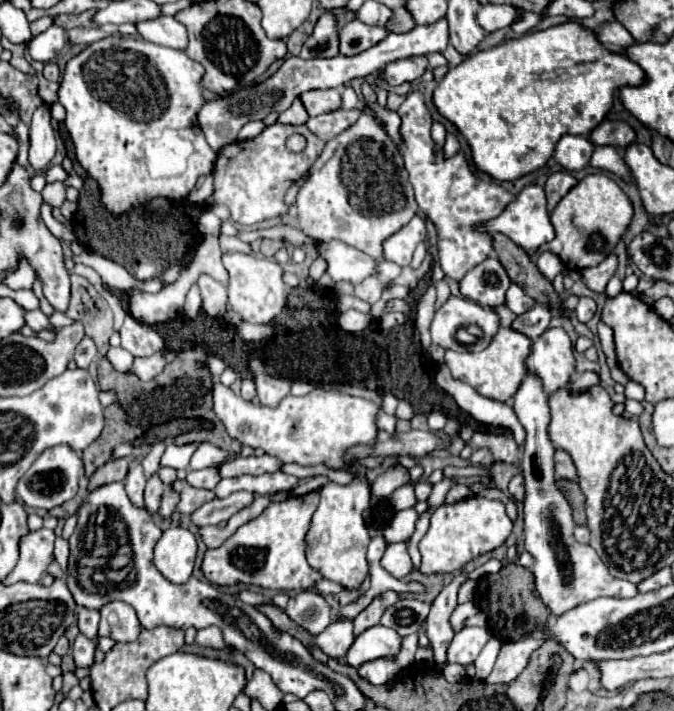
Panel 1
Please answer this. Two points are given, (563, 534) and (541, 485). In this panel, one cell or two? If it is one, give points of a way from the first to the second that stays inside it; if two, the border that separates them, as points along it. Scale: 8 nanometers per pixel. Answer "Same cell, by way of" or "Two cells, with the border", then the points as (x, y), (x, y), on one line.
Same cell, by way of (561, 508)

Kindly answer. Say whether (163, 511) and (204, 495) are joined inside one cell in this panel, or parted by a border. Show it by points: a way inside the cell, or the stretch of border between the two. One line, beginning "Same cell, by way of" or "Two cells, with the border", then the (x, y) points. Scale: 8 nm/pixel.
Two cells, with the border (172, 486), (180, 494), (180, 501), (177, 505), (176, 512)

